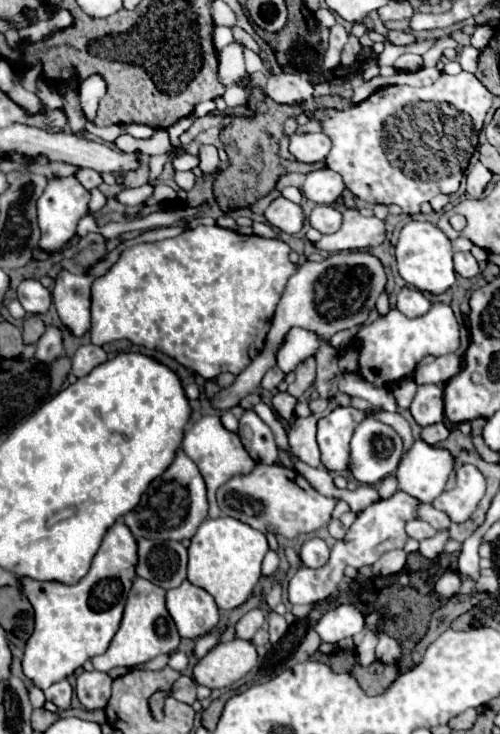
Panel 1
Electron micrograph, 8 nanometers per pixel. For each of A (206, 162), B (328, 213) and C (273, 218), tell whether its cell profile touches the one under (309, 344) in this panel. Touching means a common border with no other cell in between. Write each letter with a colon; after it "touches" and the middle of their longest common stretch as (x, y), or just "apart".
A: apart
B: apart
C: apart

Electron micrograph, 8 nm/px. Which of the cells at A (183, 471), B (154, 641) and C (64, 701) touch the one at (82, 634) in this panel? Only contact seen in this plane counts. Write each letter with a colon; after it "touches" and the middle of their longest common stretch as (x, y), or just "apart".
A: touches (129, 528)
B: touches (120, 620)
C: touches (54, 682)

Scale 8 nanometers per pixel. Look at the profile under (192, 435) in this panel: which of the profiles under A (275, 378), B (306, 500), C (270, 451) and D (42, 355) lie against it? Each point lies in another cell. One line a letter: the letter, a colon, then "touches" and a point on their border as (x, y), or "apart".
A: apart
B: touches (226, 482)
C: touches (245, 448)
D: apart

